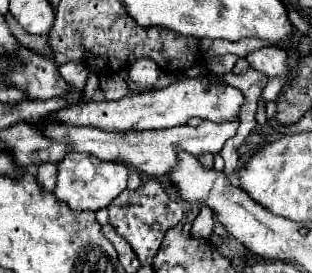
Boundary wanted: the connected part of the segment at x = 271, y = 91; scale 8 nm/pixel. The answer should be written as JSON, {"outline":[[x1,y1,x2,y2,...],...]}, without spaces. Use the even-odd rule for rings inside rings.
{"outline":[[267,82,267,86,263,88,263,94,261,94,263,102,265,102,265,104,267,104,267,102,273,102,275,96,279,96,283,84,285,84,285,82]]}

